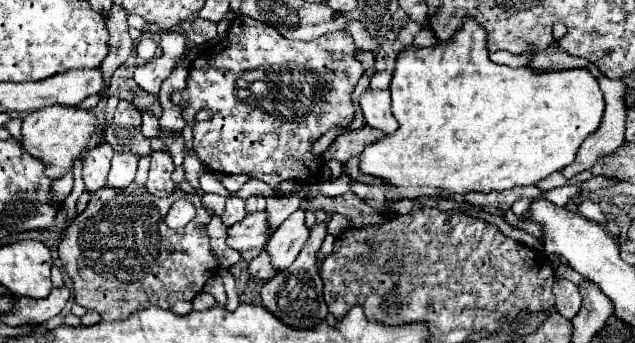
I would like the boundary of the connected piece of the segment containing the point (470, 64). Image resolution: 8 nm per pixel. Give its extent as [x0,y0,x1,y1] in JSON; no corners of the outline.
[359,18,603,200]

